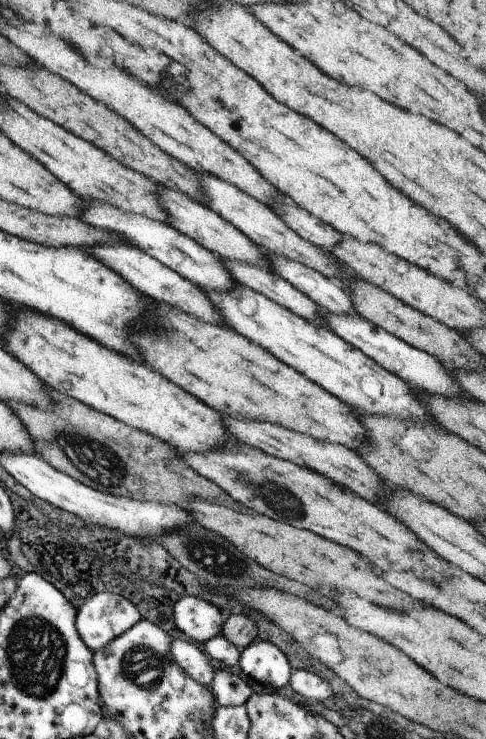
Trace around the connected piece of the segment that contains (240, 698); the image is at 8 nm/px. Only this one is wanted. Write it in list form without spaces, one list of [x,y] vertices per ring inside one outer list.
[[[221,669],[216,670],[210,690],[221,706],[238,705],[239,702],[248,701],[253,694],[250,686],[240,676]]]

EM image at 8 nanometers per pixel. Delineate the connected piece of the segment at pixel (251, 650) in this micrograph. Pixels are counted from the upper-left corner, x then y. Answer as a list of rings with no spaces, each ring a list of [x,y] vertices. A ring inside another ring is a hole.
[[[254,640],[241,651],[239,665],[241,671],[256,682],[282,688],[291,681],[291,664],[280,648],[266,640]]]

